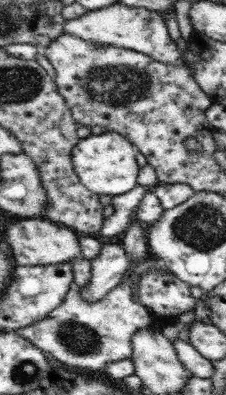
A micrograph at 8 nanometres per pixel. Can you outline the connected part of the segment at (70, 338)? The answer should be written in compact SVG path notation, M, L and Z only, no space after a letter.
M130 281L117 285L101 301L89 304L83 301L80 286L71 282L65 300L45 320L20 328L18 334L29 343L48 352L63 365L90 372L105 369L104 365L132 356L132 342L137 329L153 324L150 311L131 298Z

